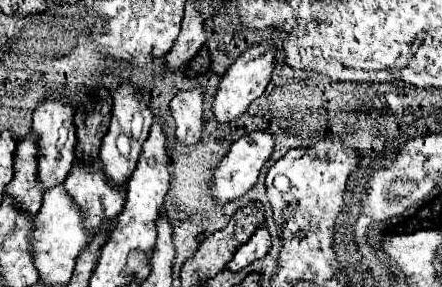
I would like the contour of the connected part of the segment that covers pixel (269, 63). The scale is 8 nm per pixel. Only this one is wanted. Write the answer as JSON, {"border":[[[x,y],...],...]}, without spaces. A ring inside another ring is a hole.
{"border":[[[261,41],[255,47],[249,47],[227,71],[221,75],[217,91],[215,91],[215,101],[213,101],[213,115],[219,123],[233,123],[237,121],[247,107],[265,91],[267,83],[271,81],[273,73],[273,59],[275,59],[275,49],[269,41]]]}

